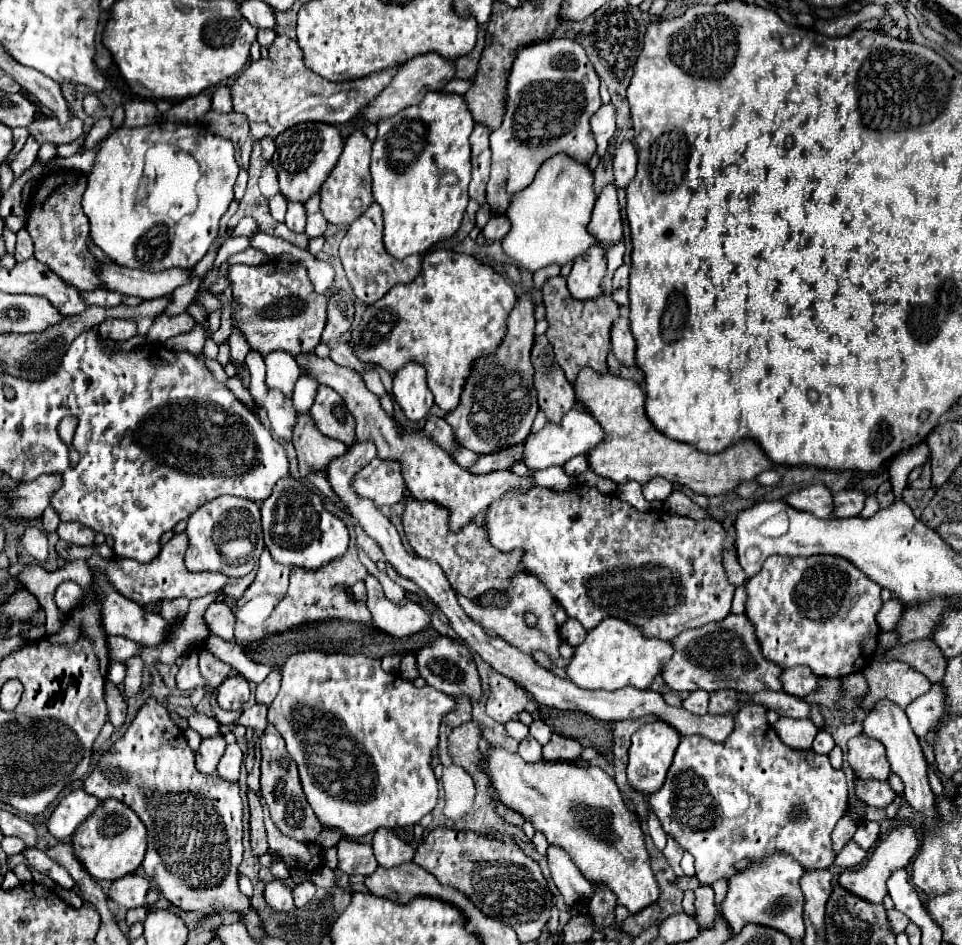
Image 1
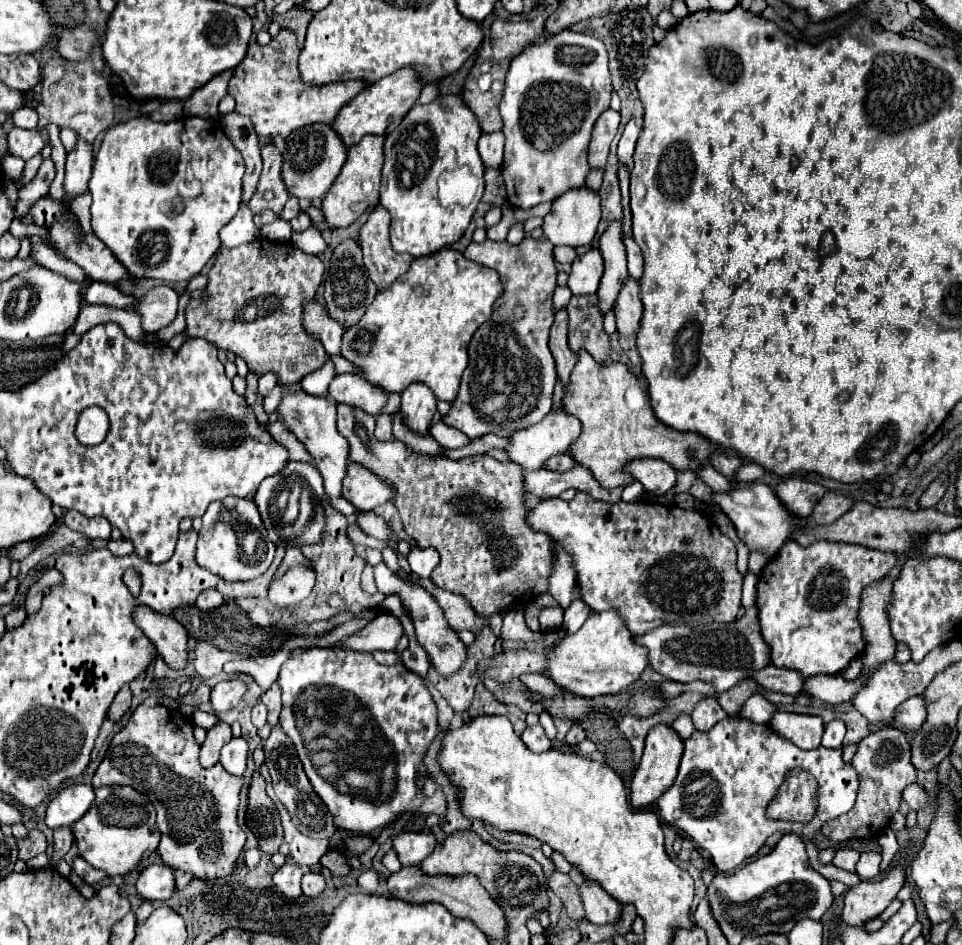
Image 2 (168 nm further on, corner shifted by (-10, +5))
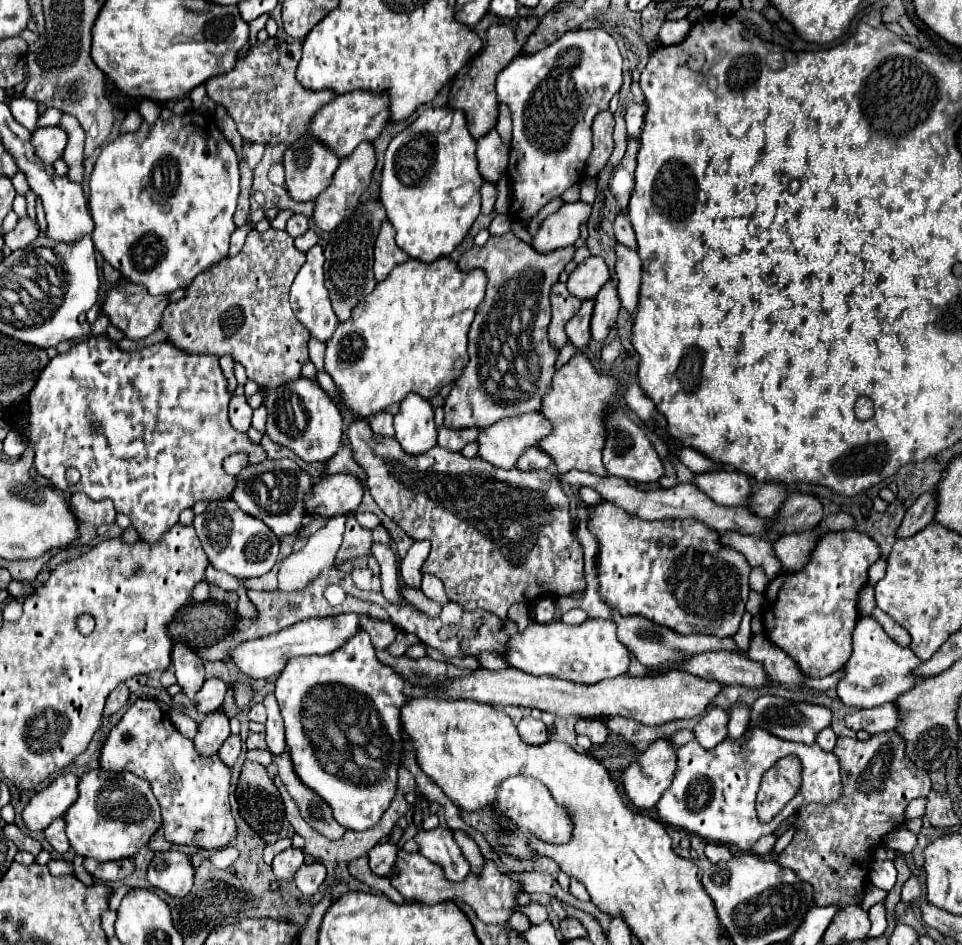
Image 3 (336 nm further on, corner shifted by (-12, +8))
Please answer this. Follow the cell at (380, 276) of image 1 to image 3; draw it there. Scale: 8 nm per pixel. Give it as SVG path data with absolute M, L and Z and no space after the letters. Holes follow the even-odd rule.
M384 221L380 235L376 239L376 245L374 245L374 275L376 275L376 281L384 281L396 265L406 263L408 259L410 259L408 253L402 251L394 241L394 227L390 225L390 221Z

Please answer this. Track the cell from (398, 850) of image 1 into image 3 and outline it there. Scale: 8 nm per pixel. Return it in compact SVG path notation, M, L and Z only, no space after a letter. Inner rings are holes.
M436 827L432 831L418 831L414 839L420 847L420 853L446 871L444 877L448 881L462 881L468 877L470 863L462 855L450 829Z

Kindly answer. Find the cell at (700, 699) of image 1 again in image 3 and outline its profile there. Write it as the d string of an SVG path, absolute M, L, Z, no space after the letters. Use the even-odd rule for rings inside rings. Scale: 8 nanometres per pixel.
M712 707L694 727L694 735L704 749L712 749L726 739L726 727L728 727L726 711Z

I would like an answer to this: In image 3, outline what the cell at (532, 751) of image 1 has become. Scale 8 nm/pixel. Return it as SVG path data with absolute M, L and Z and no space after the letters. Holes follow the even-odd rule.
M524 717L518 723L518 733L522 737L524 743L528 745L542 745L548 743L548 729L542 721L534 719L534 717Z

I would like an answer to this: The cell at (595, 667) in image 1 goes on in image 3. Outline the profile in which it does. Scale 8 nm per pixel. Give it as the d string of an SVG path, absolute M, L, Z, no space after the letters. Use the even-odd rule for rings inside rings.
M586 619L582 625L566 625L562 621L552 621L540 625L532 621L524 631L510 635L502 659L524 673L530 675L550 675L574 683L598 683L602 679L618 677L628 671L628 649L616 637L614 621Z

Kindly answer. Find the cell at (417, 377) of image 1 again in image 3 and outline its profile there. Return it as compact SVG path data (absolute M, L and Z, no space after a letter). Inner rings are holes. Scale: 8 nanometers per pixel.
M416 393L400 403L400 411L394 417L396 441L408 455L422 455L436 445L436 425L432 405Z

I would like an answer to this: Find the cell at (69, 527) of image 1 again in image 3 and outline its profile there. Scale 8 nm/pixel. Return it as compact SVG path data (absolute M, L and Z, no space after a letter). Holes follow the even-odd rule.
M74 493L70 499L70 505L80 523L90 523L94 527L114 523L116 511L114 511L114 503L110 499L92 501L92 499L88 499L88 495Z

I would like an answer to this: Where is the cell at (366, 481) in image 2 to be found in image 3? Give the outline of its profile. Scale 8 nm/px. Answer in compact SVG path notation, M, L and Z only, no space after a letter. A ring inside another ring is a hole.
M328 475L312 485L312 491L308 491L308 499L304 499L304 507L310 515L348 515L360 505L362 491L364 485L354 475Z

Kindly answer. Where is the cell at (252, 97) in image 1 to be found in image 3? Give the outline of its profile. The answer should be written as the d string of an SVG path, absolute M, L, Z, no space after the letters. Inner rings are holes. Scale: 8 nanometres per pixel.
M268 37L264 43L256 41L256 45L246 51L246 57L238 57L236 65L230 73L208 79L208 83L206 83L208 97L216 105L222 105L228 111L228 115L234 119L234 123L246 143L266 143L266 145L292 143L292 141L300 139L300 135L304 135L312 115L320 107L324 107L328 101L334 99L334 91L302 89L302 85L294 77L300 57L302 57L302 43L286 43L276 37Z

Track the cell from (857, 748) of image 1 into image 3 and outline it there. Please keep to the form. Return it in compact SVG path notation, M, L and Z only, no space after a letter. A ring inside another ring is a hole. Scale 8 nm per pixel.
M896 731L872 735L868 741L838 737L836 747L832 751L840 759L840 779L844 783L844 795L836 803L828 805L816 803L798 809L798 817L792 823L796 835L790 841L790 845L780 853L778 863L782 867L796 871L796 875L804 883L810 883L814 887L814 899L812 899L814 905L820 907L836 905L838 909L844 909L848 905L858 905L856 897L864 891L868 883L868 867L874 859L874 851L882 845L884 837L890 831L894 831L904 823L904 813L908 803L918 797L928 797L928 793L932 791L932 783L924 769L912 765L912 761L904 751L904 739L900 739Z

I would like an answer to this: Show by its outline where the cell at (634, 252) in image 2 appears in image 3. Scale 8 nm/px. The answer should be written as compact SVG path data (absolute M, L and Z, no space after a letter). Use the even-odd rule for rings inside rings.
M618 211L616 215L616 221L614 221L614 235L620 243L628 245L628 247L636 247L636 235L634 235L634 229L630 225L630 219L626 213Z

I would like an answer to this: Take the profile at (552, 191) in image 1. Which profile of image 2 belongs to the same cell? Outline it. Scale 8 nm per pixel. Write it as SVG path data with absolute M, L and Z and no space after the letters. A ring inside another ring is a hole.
M580 186L574 190L566 190L566 194L558 196L552 202L552 210L544 216L544 236L554 244L554 246L590 246L596 238L600 222L600 196L588 186Z

